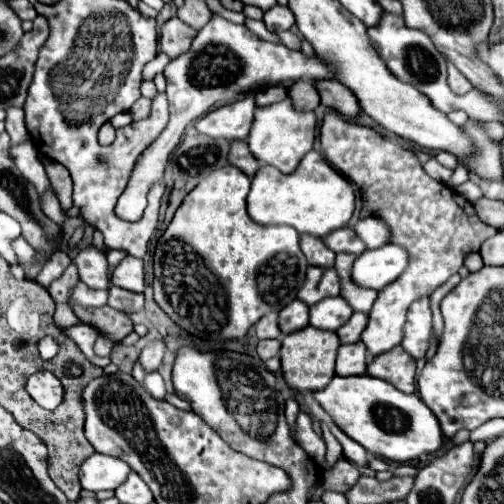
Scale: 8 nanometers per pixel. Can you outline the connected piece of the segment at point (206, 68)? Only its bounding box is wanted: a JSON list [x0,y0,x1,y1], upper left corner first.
[114,14,332,222]

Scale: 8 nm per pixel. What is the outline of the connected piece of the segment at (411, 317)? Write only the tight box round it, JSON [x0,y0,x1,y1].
[402,296,432,358]

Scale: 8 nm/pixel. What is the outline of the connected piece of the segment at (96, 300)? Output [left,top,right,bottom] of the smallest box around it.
[68,281,107,308]

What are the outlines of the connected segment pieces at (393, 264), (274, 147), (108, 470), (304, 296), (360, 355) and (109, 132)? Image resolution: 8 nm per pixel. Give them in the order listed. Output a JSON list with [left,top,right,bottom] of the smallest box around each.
[[352,244,408,290],[246,100,316,174],[78,452,132,492],[298,266,340,306],[336,342,368,376],[98,122,116,146]]

